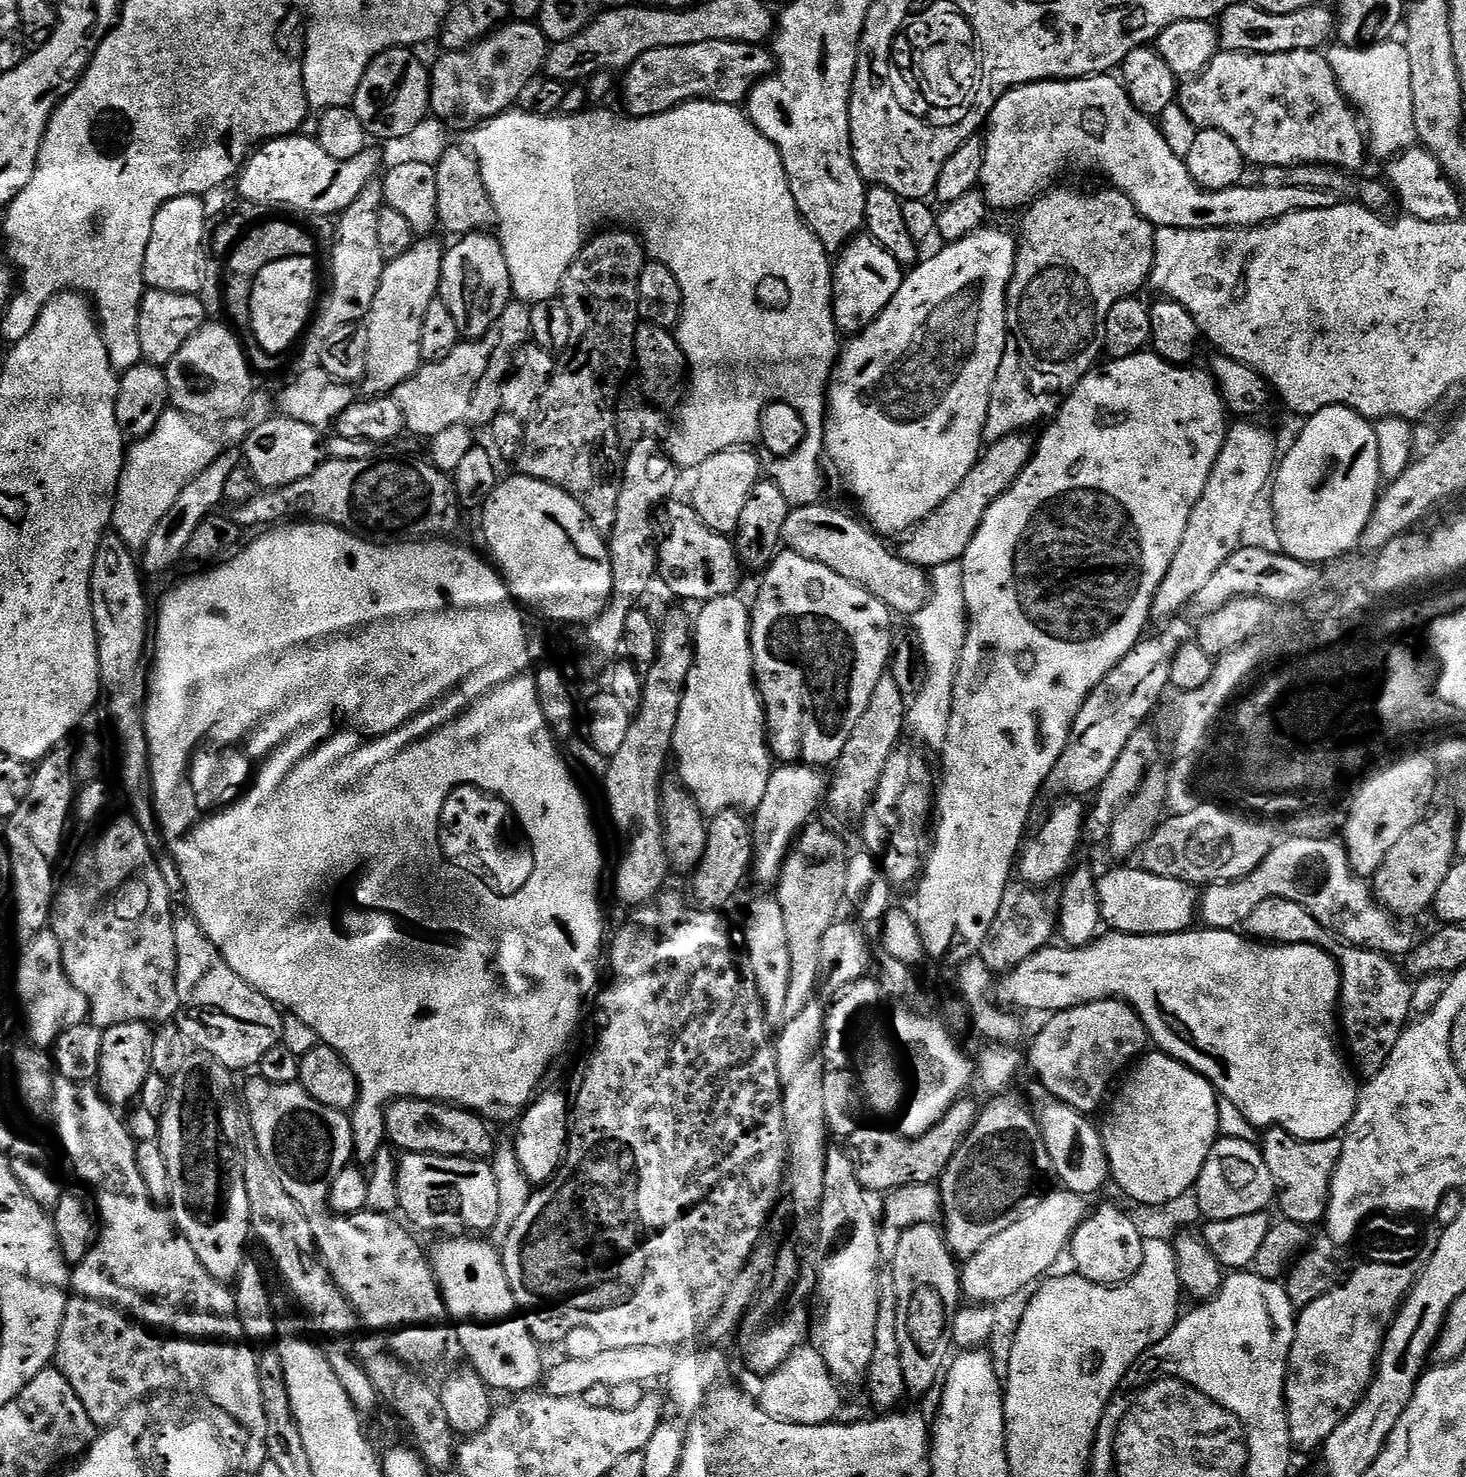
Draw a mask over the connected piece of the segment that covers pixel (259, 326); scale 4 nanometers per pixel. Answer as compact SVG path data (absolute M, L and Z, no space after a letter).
M286 256L281 260L270 262L257 274L252 287L252 301L248 308L252 311L251 335L258 338L262 350L281 354L280 352L286 351L303 334L304 328L306 332L309 327L310 317L314 312L312 299L316 296L316 264L314 261L312 256Z

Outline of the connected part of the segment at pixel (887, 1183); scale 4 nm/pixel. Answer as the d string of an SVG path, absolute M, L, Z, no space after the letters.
M961 1098L948 1111L939 1124L925 1136L905 1138L894 1130L886 1132L882 1128L856 1128L854 1134L846 1138L844 1153L850 1158L854 1168L854 1178L869 1194L887 1194L911 1184L930 1184L939 1181L939 1176L948 1168L948 1163L961 1151L962 1145L971 1137L978 1119L978 1107L969 1098Z

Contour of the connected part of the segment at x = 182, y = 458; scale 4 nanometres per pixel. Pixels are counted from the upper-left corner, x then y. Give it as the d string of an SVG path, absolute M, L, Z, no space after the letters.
M169 407L148 436L133 439L127 445L111 527L128 548L143 549L158 522L162 522L170 506L178 502L178 494L182 494L182 490L186 490L188 483L202 474L206 466L216 461L218 447L215 442L195 427L199 428L185 412Z

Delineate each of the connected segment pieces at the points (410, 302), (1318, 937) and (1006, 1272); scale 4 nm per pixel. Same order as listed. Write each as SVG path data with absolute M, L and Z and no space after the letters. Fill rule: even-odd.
M417 239L404 254L387 261L378 282L378 294L366 317L368 330L368 357L363 377L363 395L371 398L395 391L402 382L411 378L422 367L420 339L422 318L430 310L430 302L440 291L440 275L444 265L445 249L436 240Z
M1289 900L1262 902L1262 906L1257 906L1254 914L1246 918L1242 928L1249 937L1260 942L1309 944L1331 952L1332 957L1340 966L1342 975L1340 994L1342 1036L1346 1041L1346 1048L1350 1053L1350 1060L1355 1071L1359 1075L1361 1072L1364 1078L1371 1078L1388 1065L1388 1061L1392 1059L1394 1046L1398 1046L1398 1038L1408 1027L1410 1017L1413 1015L1413 981L1409 979L1401 965L1400 968L1396 965L1399 963L1393 957L1344 943L1329 928L1322 926L1318 918L1314 918L1305 908L1298 906L1298 902ZM1350 1051L1352 1051L1352 1056Z
M1067 1190L1059 1191L1050 1193L1025 1220L1017 1224L1015 1221L993 1236L971 1262L963 1265L962 1292L973 1300L973 1305L997 1306L1014 1299L1019 1292L1043 1281L1049 1275L1047 1272L1059 1262L1060 1255L1069 1251L1072 1237L1089 1218L1090 1207L1085 1197Z

